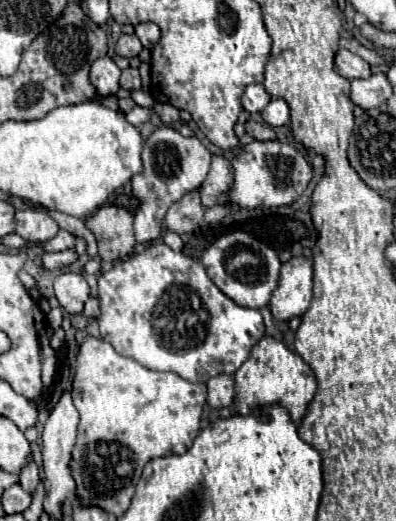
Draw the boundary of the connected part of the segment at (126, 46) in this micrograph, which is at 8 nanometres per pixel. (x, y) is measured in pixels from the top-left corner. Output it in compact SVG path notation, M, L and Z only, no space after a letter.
M121 34L117 44L115 44L115 54L119 56L125 56L125 58L133 58L141 52L141 42L135 34Z

